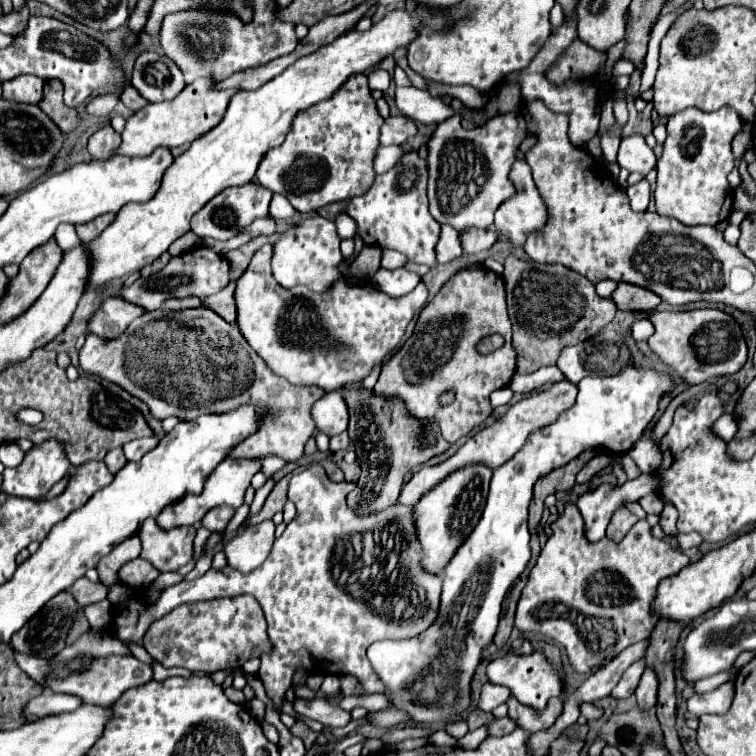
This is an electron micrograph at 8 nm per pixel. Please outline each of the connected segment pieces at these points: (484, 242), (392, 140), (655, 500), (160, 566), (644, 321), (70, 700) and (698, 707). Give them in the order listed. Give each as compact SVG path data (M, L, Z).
M467 228L467 232L461 232L461 234L459 234L459 240L461 240L463 252L467 252L467 254L477 254L477 252L489 250L489 248L495 244L497 234L495 234L493 230Z
M399 114L399 116L389 116L381 128L381 146L391 146L391 144L403 144L409 138L417 134L417 124Z
M651 494L651 496L641 498L641 500L639 500L639 504L643 506L643 510L645 510L647 514L657 514L657 512L661 512L661 510L663 510L663 500L659 500L659 496L657 496L657 494Z
M145 520L139 530L143 550L141 558L149 560L159 572L171 572L191 562L193 540L197 530L191 528L171 528L163 532L157 520Z
M641 318L633 324L633 340L635 342L647 340L651 334L653 334L653 324L649 322L649 318Z
M43 692L43 696L37 696L25 706L27 720L39 720L41 716L53 716L63 712L73 712L79 706L83 706L83 700L79 696L71 694L55 694L55 692Z
M721 684L717 690L707 694L693 694L687 700L687 710L695 716L703 714L723 714L729 710L733 700L733 684Z

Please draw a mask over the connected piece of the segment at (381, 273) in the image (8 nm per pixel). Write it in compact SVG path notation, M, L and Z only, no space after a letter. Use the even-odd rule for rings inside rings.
M379 268L371 280L375 280L377 288L383 290L385 294L403 296L403 294L411 292L419 284L421 278L415 272L409 272L405 268L397 268L397 270Z

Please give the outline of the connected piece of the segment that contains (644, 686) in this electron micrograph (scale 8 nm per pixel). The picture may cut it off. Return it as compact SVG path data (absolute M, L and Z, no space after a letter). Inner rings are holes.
M645 670L641 676L641 682L635 690L637 704L641 710L649 710L657 704L657 676L651 670Z

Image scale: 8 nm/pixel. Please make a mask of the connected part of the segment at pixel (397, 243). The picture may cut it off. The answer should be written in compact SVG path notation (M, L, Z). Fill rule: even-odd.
M417 152L407 154L393 170L379 174L375 178L373 186L367 190L367 194L351 198L347 207L347 214L357 220L357 226L359 226L357 234L363 238L365 244L399 250L399 252L407 254L409 260L413 260L417 264L427 264L427 266L437 264L435 246L439 242L441 230L439 230L439 222L429 214L427 164L425 164L425 160L419 158ZM399 170L409 170L409 172L399 172ZM397 192L403 192L401 196L405 196L401 208L391 208L391 210L383 208L383 204L387 206L397 198Z

